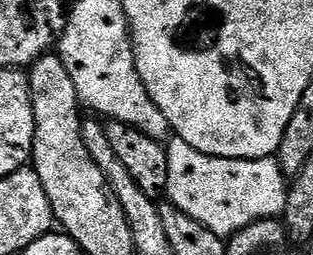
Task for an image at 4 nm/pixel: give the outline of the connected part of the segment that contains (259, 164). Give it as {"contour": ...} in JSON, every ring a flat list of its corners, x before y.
{"contour":[[178,137,172,138,166,148,169,157,166,198,181,213,209,229,209,233,230,237,262,219,279,219,287,208,289,179,279,168,278,158,222,159,201,153]]}

